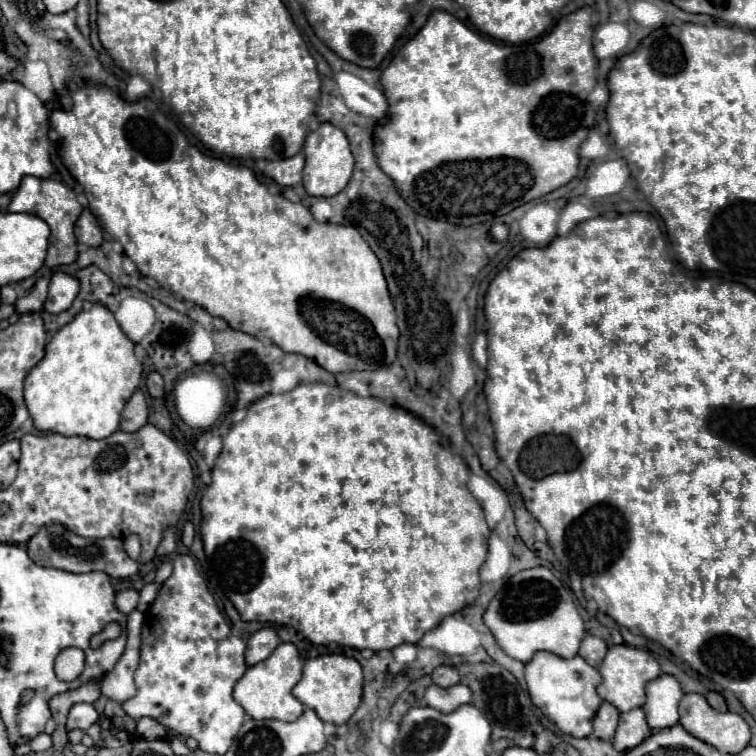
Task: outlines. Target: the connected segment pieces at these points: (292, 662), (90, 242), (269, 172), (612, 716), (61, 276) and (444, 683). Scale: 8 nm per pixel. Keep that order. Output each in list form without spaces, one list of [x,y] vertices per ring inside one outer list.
[[[281,643],[269,659],[257,663],[245,671],[245,675],[237,681],[233,689],[233,699],[245,709],[245,713],[253,719],[279,719],[279,721],[297,721],[303,713],[303,705],[291,695],[291,689],[301,679],[303,661],[293,643]]]
[[[83,209],[81,217],[77,219],[75,237],[81,245],[87,245],[87,247],[99,247],[103,243],[103,229],[89,209]]]
[[[297,153],[295,157],[289,159],[281,159],[281,161],[267,161],[265,167],[265,177],[273,179],[275,183],[289,187],[289,185],[297,185],[301,181],[301,171],[305,165],[305,157],[303,153]]]
[[[601,703],[593,719],[593,735],[603,741],[611,741],[617,729],[617,721],[619,721],[619,711],[611,703]]]
[[[57,271],[49,283],[49,295],[45,301],[45,311],[57,315],[71,307],[75,295],[79,293],[79,281],[63,271]]]
[[[441,665],[441,667],[437,667],[437,669],[431,673],[431,677],[433,677],[433,683],[439,685],[439,687],[451,687],[451,685],[457,685],[457,683],[459,683],[459,673],[457,673],[457,669],[451,667],[451,665]]]

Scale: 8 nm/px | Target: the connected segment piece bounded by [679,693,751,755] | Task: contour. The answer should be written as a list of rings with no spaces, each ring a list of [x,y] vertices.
[[[685,693],[685,695],[683,695],[683,699],[681,699],[681,703],[679,703],[679,715],[681,715],[679,723],[681,723],[693,737],[697,737],[697,739],[713,745],[713,747],[719,749],[721,753],[731,753],[731,755],[735,755],[735,753],[739,753],[739,751],[743,751],[743,749],[747,747],[749,739],[751,739],[751,735],[749,735],[749,725],[745,723],[745,719],[743,719],[741,715],[731,713],[731,711],[727,711],[727,713],[715,711],[715,709],[707,703],[707,699],[705,699],[703,695],[699,695],[699,693]]]

